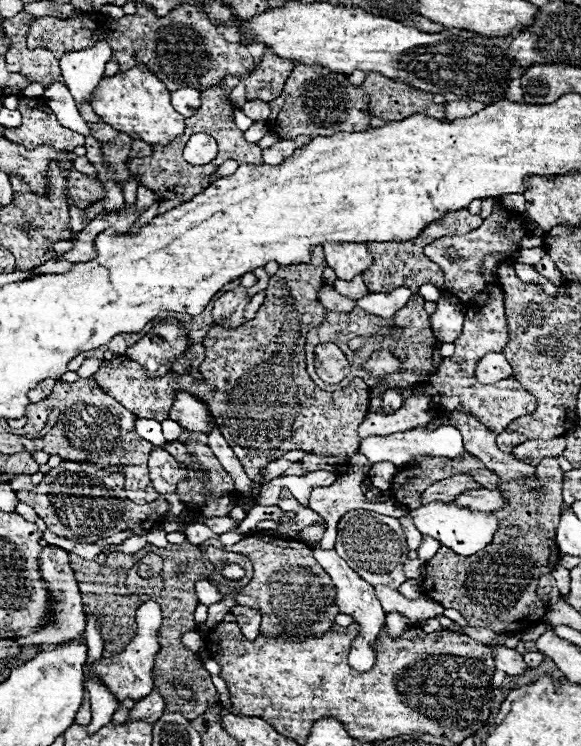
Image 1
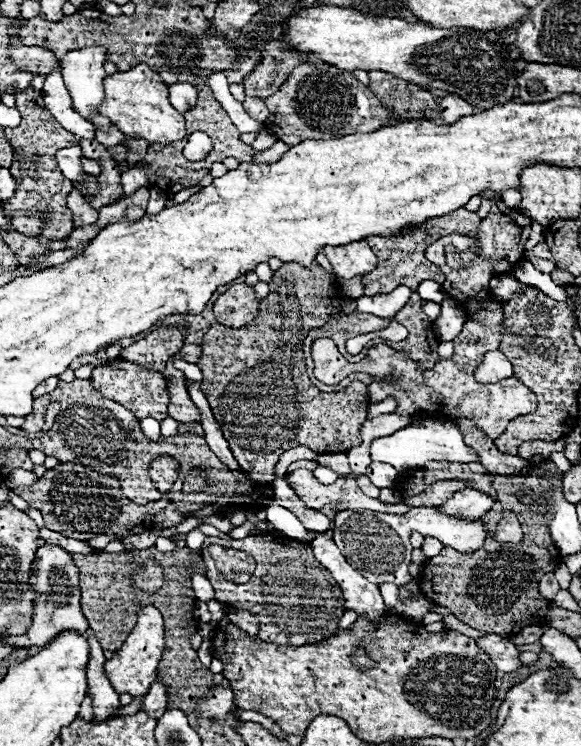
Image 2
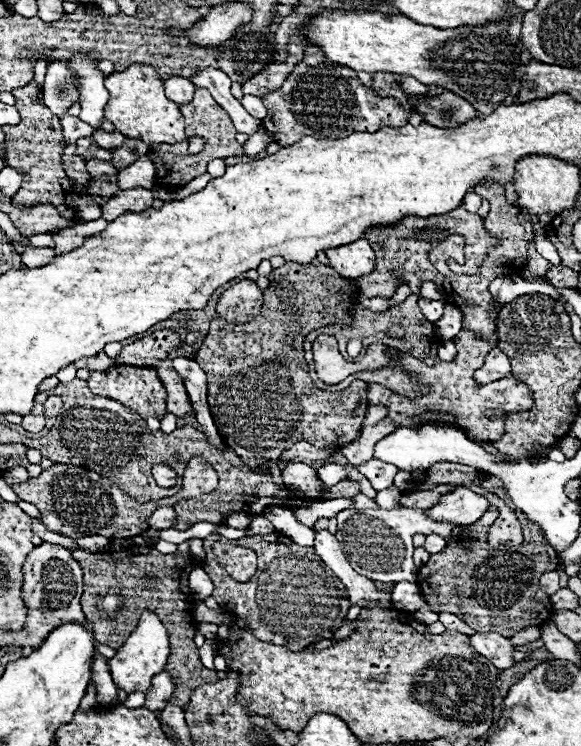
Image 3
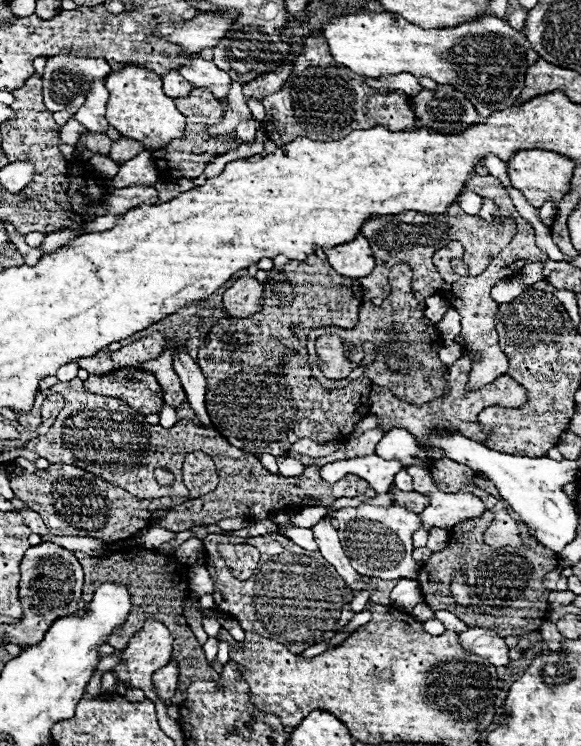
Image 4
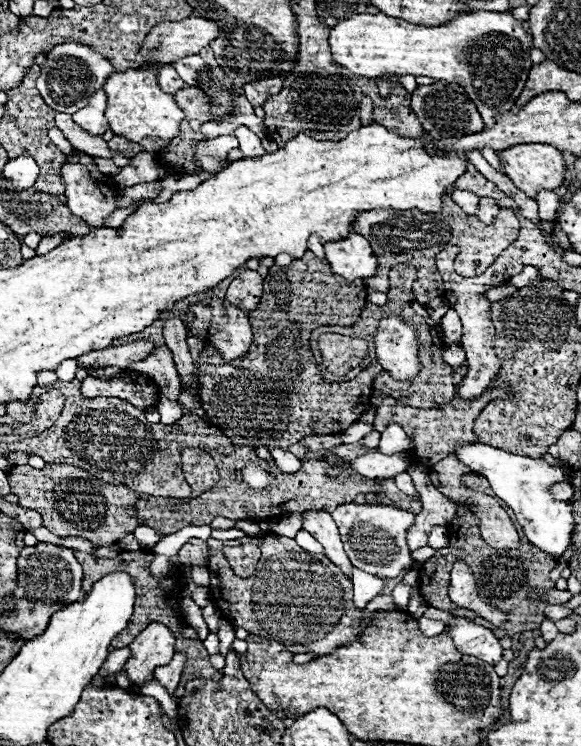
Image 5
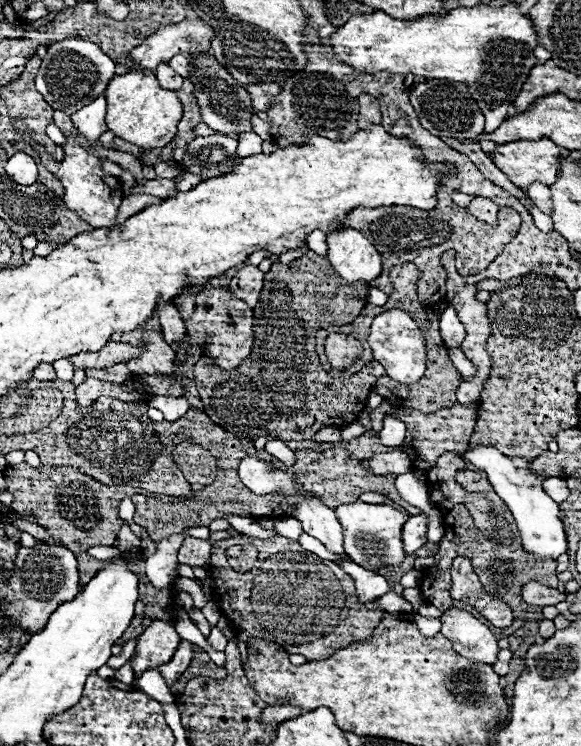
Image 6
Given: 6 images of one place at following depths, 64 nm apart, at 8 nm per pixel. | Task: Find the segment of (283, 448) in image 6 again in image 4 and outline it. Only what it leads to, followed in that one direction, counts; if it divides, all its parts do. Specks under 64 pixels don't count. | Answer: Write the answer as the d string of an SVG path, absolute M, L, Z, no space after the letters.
M280 454L280 456L276 456L276 460L278 460L282 476L300 476L304 472L304 464L288 454Z

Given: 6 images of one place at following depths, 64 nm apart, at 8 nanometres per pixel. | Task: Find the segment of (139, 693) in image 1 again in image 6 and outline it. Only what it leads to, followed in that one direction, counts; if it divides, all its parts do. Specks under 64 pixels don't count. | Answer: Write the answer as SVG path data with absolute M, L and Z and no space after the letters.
M152 620L152 624L140 634L136 652L132 656L132 668L134 668L136 678L152 666L170 662L180 642L182 638L176 634L174 622Z

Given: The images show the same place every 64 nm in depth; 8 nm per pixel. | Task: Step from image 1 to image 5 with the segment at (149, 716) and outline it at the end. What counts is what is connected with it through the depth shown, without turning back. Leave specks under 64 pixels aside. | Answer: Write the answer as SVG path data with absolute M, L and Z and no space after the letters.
M176 652L172 662L166 664L166 666L158 666L154 670L154 678L172 694L180 682L180 674L184 670L184 664L186 664L186 654L180 654Z

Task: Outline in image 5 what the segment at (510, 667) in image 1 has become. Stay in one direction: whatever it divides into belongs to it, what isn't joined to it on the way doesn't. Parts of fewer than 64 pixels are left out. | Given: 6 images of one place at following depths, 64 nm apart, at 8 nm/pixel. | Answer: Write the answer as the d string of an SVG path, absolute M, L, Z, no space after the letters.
M452 616L452 624L448 624L444 632L448 632L452 636L456 650L460 650L466 656L474 656L492 666L502 660L504 648L500 646L500 642L492 634L492 630L488 630L464 616Z

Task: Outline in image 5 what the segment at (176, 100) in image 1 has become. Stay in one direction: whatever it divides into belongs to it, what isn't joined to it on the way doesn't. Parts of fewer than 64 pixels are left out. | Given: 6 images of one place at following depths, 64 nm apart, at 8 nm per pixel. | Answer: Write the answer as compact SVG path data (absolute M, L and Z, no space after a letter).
M164 64L158 68L158 80L160 80L160 86L164 92L168 94L176 94L178 90L184 88L184 80L176 74L176 70L170 66L170 64Z

